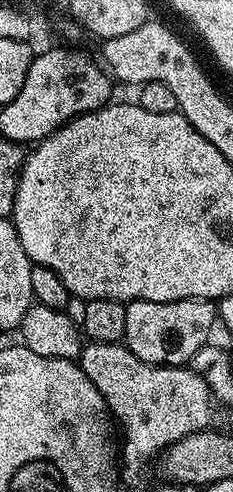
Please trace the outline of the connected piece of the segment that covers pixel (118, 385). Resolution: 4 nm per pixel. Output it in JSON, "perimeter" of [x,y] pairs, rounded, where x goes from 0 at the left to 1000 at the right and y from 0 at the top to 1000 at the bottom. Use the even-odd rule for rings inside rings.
{"perimeter":[[[391,693],[356,699],[343,726],[335,732],[343,744],[369,758],[369,766],[403,783],[403,791],[421,791],[421,799],[446,809],[446,821],[464,825],[468,837],[489,846],[494,858],[519,860],[532,866],[532,909],[524,900],[524,941],[554,949],[567,957],[601,957],[618,949],[618,941],[635,941],[652,931],[682,927],[691,921],[721,915],[730,904],[747,904],[781,888],[798,888],[815,880],[850,880],[854,876],[888,876],[914,866],[910,860],[910,819],[918,821],[918,805],[910,789],[893,785],[876,764],[854,762],[845,754],[824,752],[820,744],[785,746],[700,746],[674,738],[631,738],[592,726],[575,726],[575,717],[549,705],[536,705],[528,695],[506,697],[403,697]]]}

